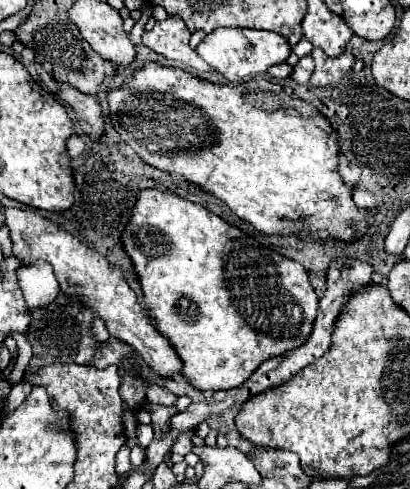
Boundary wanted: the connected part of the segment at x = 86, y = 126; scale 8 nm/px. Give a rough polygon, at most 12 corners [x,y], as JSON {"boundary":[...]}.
{"boundary":[[58,83],[56,95],[72,107],[82,131],[98,139],[104,117],[96,97]]}

